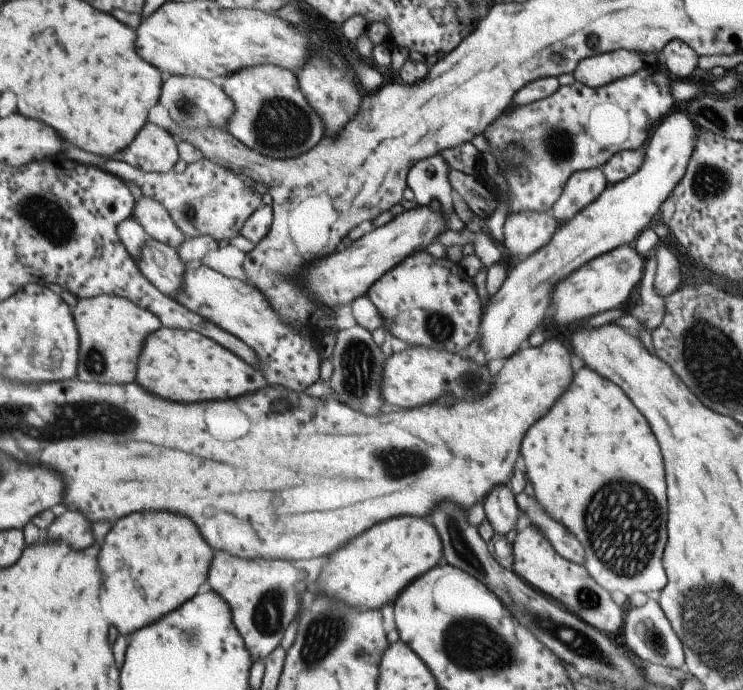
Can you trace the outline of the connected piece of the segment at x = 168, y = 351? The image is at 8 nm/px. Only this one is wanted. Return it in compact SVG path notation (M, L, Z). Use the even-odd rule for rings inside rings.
M159 327L143 341L136 362L135 382L143 390L171 402L237 398L263 388L266 382L261 372L247 366L230 350L191 329Z

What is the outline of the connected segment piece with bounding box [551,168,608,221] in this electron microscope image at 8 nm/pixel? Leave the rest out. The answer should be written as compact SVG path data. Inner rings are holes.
M600 168L574 172L567 178L561 194L553 203L551 210L553 217L568 221L591 204L607 185Z

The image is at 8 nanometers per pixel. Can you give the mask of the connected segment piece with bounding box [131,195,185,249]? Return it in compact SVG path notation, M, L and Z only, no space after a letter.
M141 195L141 198L134 203L134 207L131 216L139 221L147 236L174 249L179 248L185 240L182 232L173 224L171 217L158 202Z

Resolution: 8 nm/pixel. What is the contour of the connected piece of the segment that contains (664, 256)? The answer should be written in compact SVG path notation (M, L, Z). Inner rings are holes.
M665 242L655 244L652 252L656 260L654 291L665 297L677 290L682 284L683 278L679 271L679 262L673 251L669 252Z

